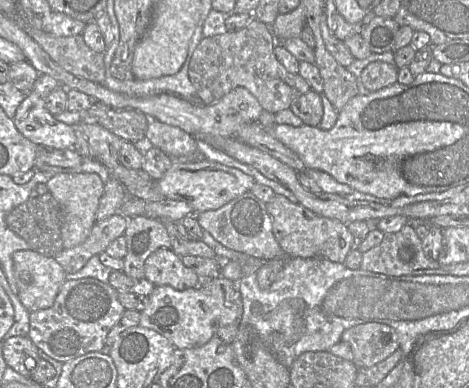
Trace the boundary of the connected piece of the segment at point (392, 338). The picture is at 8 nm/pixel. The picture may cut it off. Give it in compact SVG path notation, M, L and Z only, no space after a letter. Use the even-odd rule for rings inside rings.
M367 322L353 326L344 331L341 340L350 345L354 356L352 363L358 369L372 367L382 362L399 348L396 331L391 326L379 322Z

